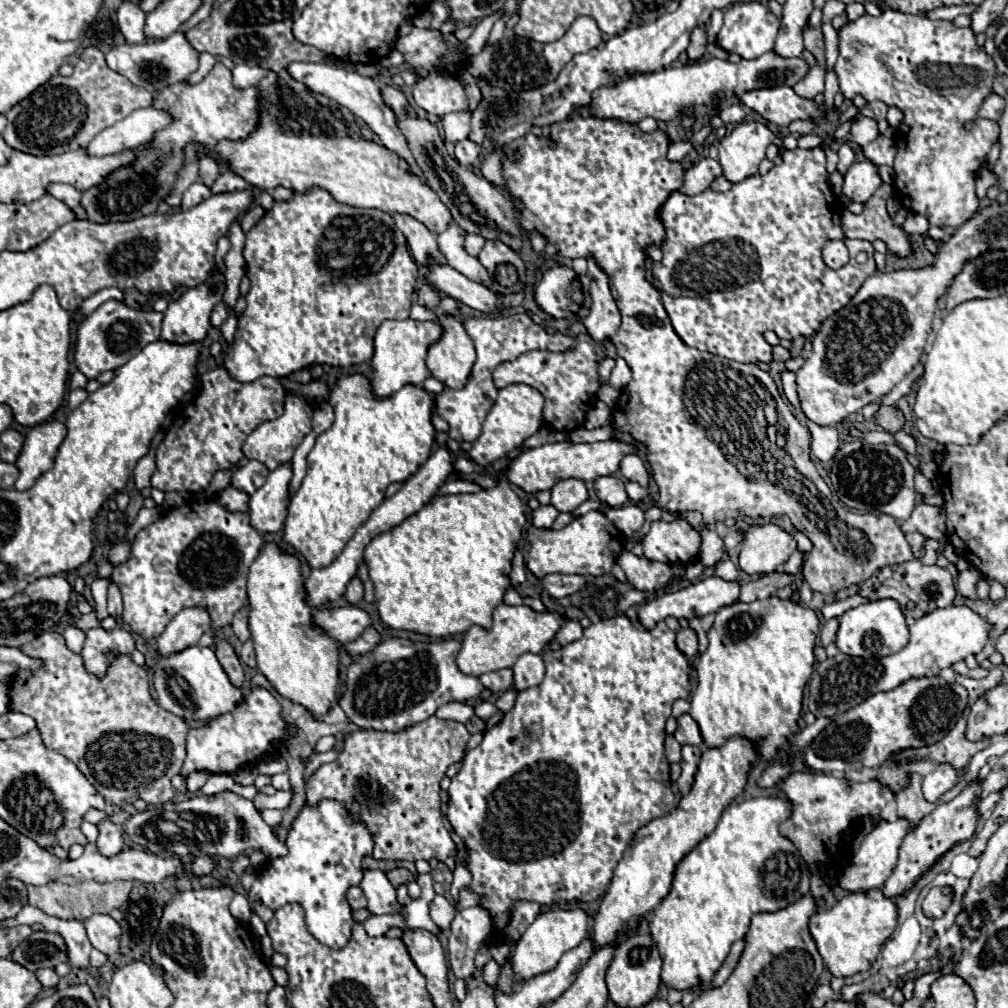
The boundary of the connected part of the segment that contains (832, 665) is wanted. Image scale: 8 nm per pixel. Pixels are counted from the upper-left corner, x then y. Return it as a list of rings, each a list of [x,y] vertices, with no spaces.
[[[968,606],[936,608],[936,612],[922,616],[910,626],[910,642],[892,656],[864,660],[840,652],[838,656],[820,662],[808,686],[808,708],[816,718],[834,718],[838,712],[844,712],[864,702],[868,696],[892,690],[910,678],[936,676],[942,668],[948,668],[954,662],[964,660],[968,654],[978,654],[986,646],[990,630],[992,624],[988,624],[980,614],[976,614]]]

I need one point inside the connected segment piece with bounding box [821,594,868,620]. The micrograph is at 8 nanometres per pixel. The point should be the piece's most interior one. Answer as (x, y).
(836, 609)

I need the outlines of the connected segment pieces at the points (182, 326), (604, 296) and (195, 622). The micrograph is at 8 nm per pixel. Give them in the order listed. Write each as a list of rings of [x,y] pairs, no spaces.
[[[214,268],[212,276],[208,276],[208,280],[204,280],[204,284],[196,286],[196,288],[188,288],[186,292],[180,294],[180,298],[170,300],[166,312],[164,312],[164,320],[162,320],[162,340],[168,342],[176,342],[176,344],[188,344],[188,342],[200,342],[206,338],[206,332],[210,328],[210,314],[212,308],[222,300],[226,290],[226,278],[224,274]]]
[[[592,258],[588,260],[588,278],[592,280],[590,282],[592,306],[590,314],[584,318],[584,326],[596,344],[604,344],[620,328],[620,312],[610,294],[608,276],[596,266]]]
[[[184,608],[166,626],[156,640],[156,652],[160,656],[172,656],[184,648],[196,646],[200,636],[210,630],[210,616],[204,608]]]

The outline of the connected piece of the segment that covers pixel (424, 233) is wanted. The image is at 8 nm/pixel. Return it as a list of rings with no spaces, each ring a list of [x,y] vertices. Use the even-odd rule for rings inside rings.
[[[398,212],[392,214],[392,218],[396,222],[396,228],[400,228],[402,234],[406,236],[406,242],[408,242],[412,256],[418,264],[426,266],[428,256],[432,256],[440,264],[446,262],[446,258],[438,250],[436,236],[424,224],[420,224],[414,216],[404,216],[404,214],[398,214]]]

